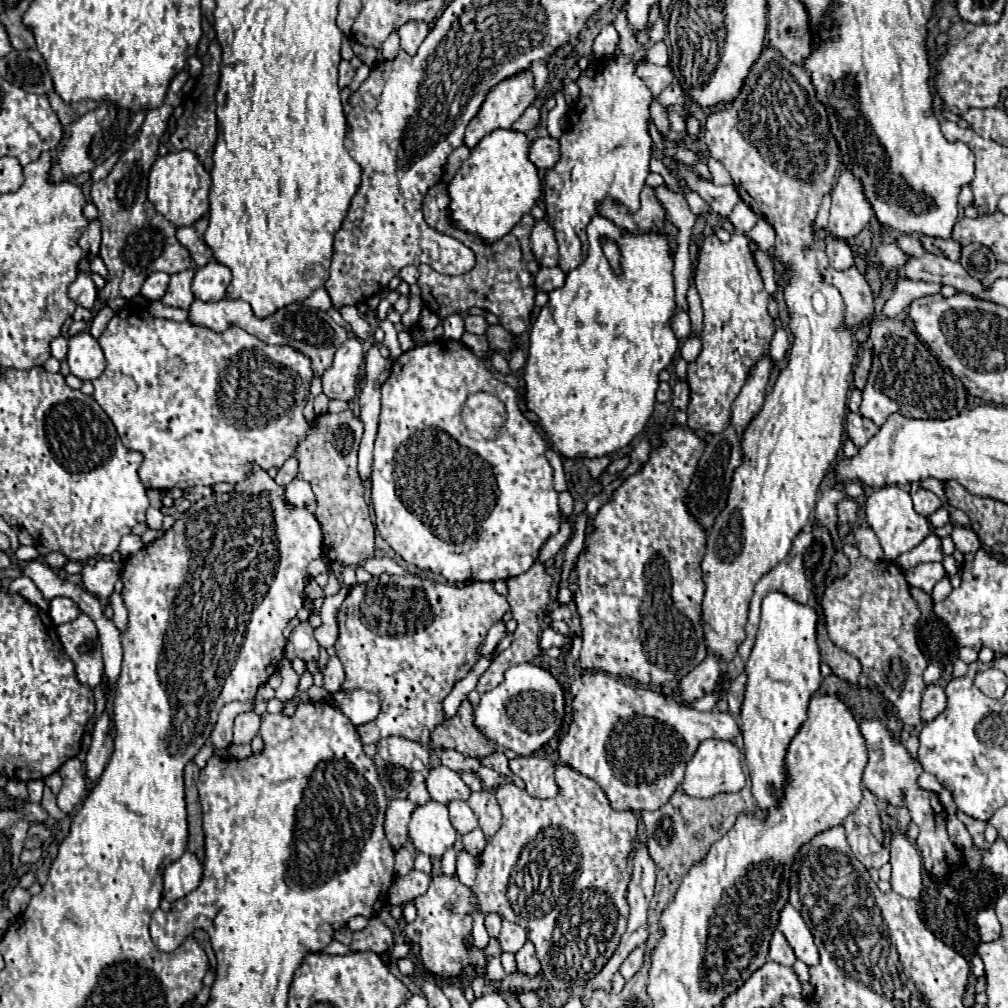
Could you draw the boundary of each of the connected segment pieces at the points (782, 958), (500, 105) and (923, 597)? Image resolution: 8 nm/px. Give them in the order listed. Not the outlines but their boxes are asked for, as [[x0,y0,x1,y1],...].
[[768,930,796,966],[464,70,536,148],[910,588,958,664]]

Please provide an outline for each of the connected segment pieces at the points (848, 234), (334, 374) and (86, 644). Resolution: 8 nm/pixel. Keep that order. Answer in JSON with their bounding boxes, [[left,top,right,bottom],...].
[[826,172,872,240],[322,338,364,400],[58,614,104,686]]

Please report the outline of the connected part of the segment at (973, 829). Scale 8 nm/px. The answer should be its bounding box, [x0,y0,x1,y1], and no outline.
[958,810,990,848]

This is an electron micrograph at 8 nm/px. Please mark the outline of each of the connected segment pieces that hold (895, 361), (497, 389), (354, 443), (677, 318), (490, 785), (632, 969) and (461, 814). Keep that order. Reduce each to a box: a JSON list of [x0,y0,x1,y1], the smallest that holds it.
[[860,318,966,426],[372,340,560,582],[296,408,374,566],[672,306,692,340],[478,766,504,790],[620,948,644,980],[448,800,478,834]]

